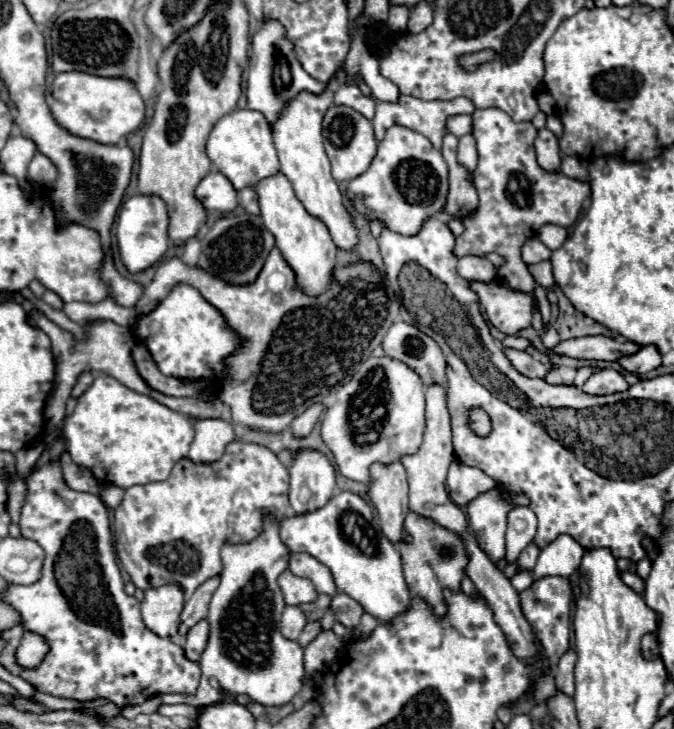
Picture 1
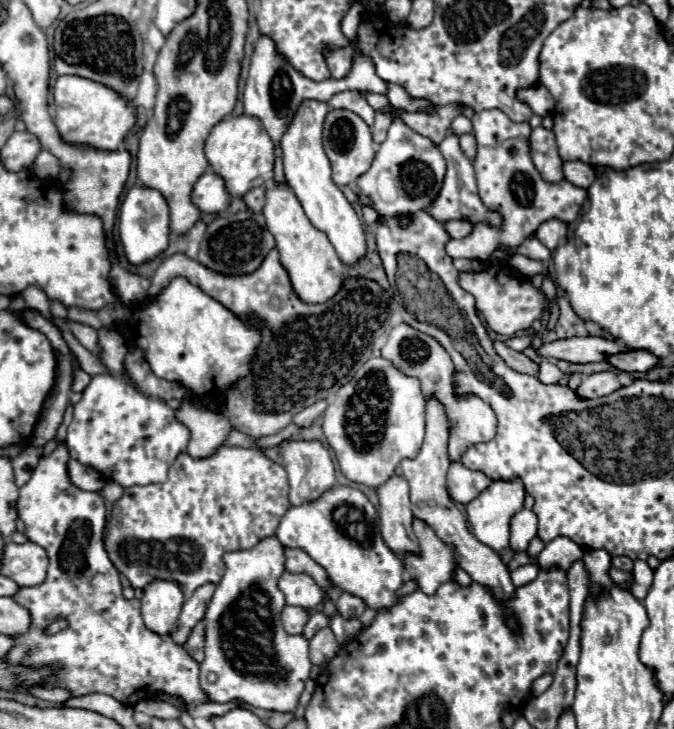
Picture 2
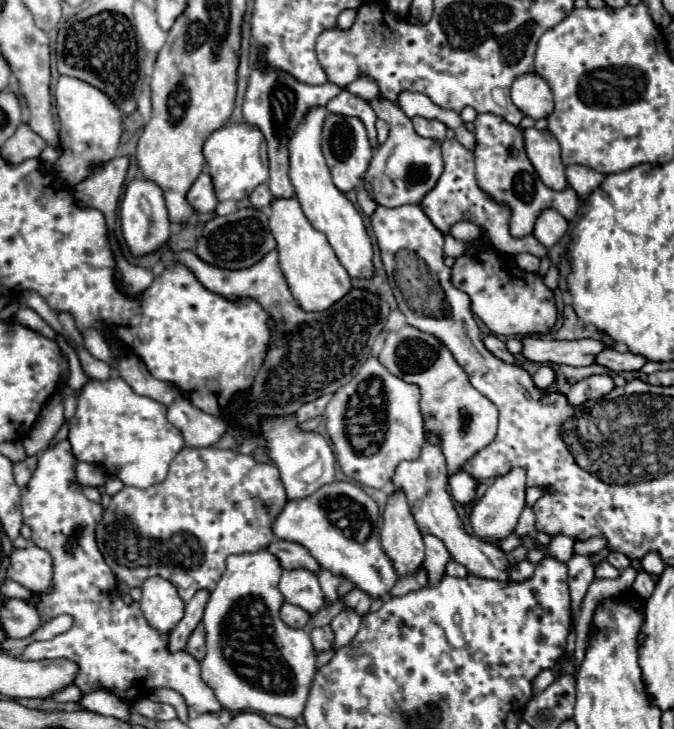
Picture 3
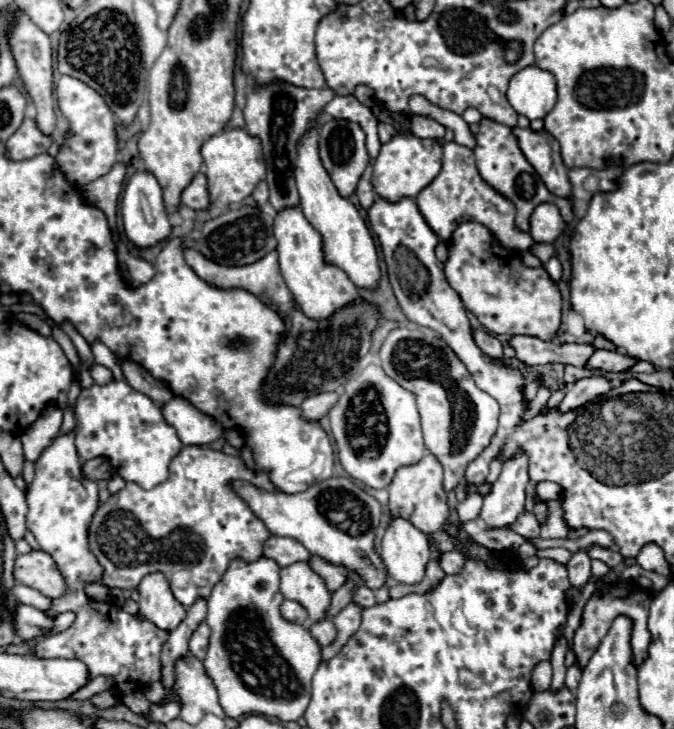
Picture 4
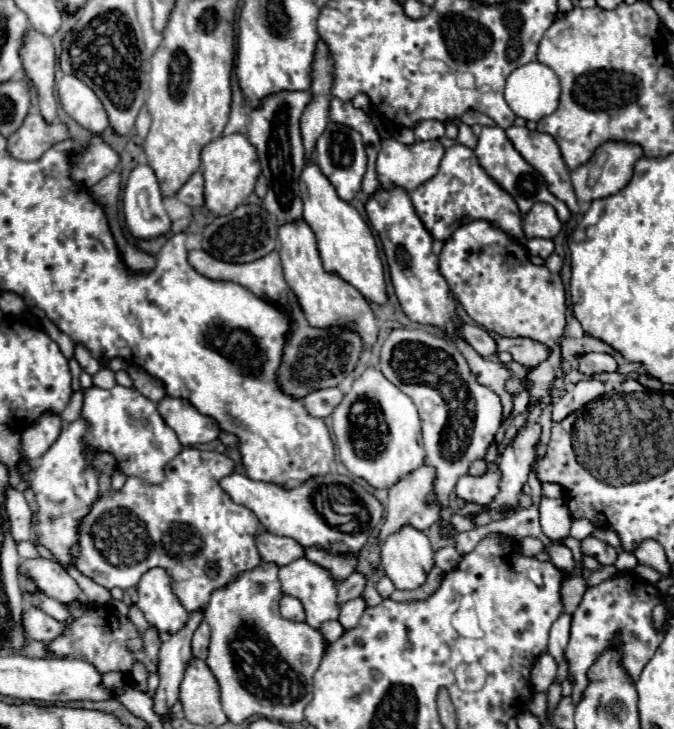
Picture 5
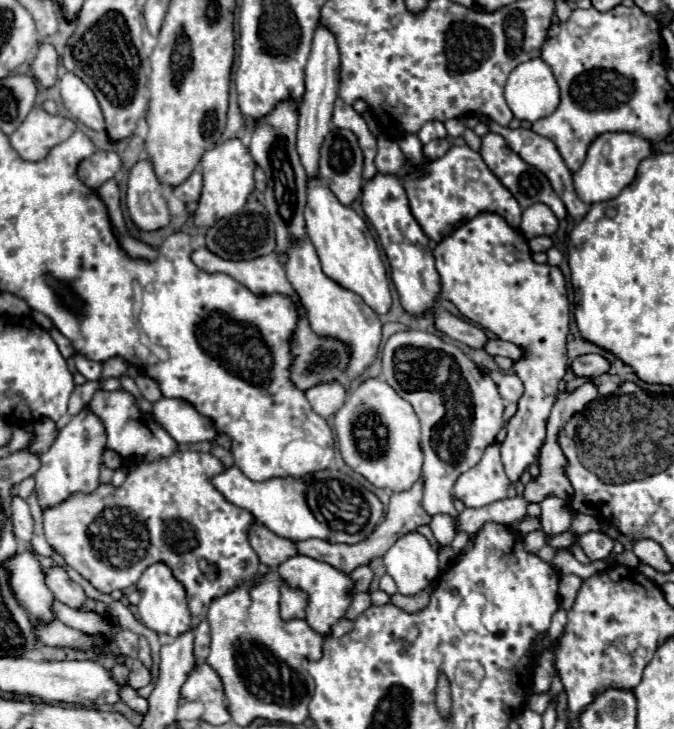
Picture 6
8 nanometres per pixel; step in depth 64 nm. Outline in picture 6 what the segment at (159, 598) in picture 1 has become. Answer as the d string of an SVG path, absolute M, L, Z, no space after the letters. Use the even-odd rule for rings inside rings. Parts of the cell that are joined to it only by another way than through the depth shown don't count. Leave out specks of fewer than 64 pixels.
M154 564L154 566L150 566L140 576L140 580L138 580L136 586L138 586L138 592L140 592L138 614L140 614L140 622L144 626L148 626L150 630L154 630L158 634L168 634L172 638L184 634L190 628L192 616L188 612L184 586L172 576L172 570L166 564Z

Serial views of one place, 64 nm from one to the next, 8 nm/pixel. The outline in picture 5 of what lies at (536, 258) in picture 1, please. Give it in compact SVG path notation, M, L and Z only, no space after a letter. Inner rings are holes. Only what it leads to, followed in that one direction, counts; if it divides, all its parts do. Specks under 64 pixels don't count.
M454 144L452 148L446 150L438 174L424 182L416 192L410 192L412 204L428 228L428 232L436 240L448 240L456 228L460 228L466 222L472 220L488 220L490 224L498 226L502 232L506 232L510 238L514 238L520 244L526 244L526 236L522 230L522 218L520 210L514 202L514 198L504 192L478 164L474 150Z

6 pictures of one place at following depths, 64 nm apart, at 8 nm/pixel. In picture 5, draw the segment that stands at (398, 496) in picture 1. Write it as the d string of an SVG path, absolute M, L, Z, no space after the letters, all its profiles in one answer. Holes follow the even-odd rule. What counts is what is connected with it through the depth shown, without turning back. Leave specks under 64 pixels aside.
M402 526L382 544L380 566L400 590L414 590L426 582L434 566L434 550L424 532Z

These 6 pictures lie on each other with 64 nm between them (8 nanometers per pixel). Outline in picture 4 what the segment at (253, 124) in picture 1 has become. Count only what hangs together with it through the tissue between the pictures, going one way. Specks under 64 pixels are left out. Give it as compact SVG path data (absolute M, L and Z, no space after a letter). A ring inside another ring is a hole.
M232 128L232 130L224 130L220 134L214 134L210 140L204 142L202 156L204 156L204 164L206 164L210 200L218 208L224 208L230 202L248 198L252 194L252 190L256 188L256 184L266 178L262 144L256 136L250 136L242 128Z

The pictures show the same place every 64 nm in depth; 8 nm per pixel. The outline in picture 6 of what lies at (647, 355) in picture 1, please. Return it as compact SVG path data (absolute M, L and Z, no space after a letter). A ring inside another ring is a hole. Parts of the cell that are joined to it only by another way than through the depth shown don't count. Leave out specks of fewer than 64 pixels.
M600 354L578 356L570 366L572 366L576 376L584 376L584 378L596 378L596 376L610 370L610 362Z

